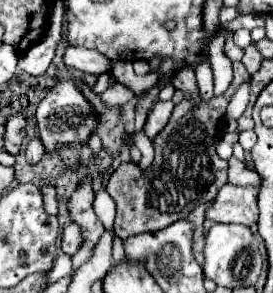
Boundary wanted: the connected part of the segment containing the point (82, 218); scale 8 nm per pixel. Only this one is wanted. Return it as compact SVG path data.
M88 177L84 183L80 183L74 193L68 199L68 211L72 217L72 223L76 223L82 229L84 235L84 243L78 249L76 255L72 255L72 269L78 271L78 267L82 267L82 263L86 263L98 243L98 239L104 233L104 225L100 223L100 219L96 217L94 209L92 209L92 201L94 201L94 189L92 189L92 179Z

